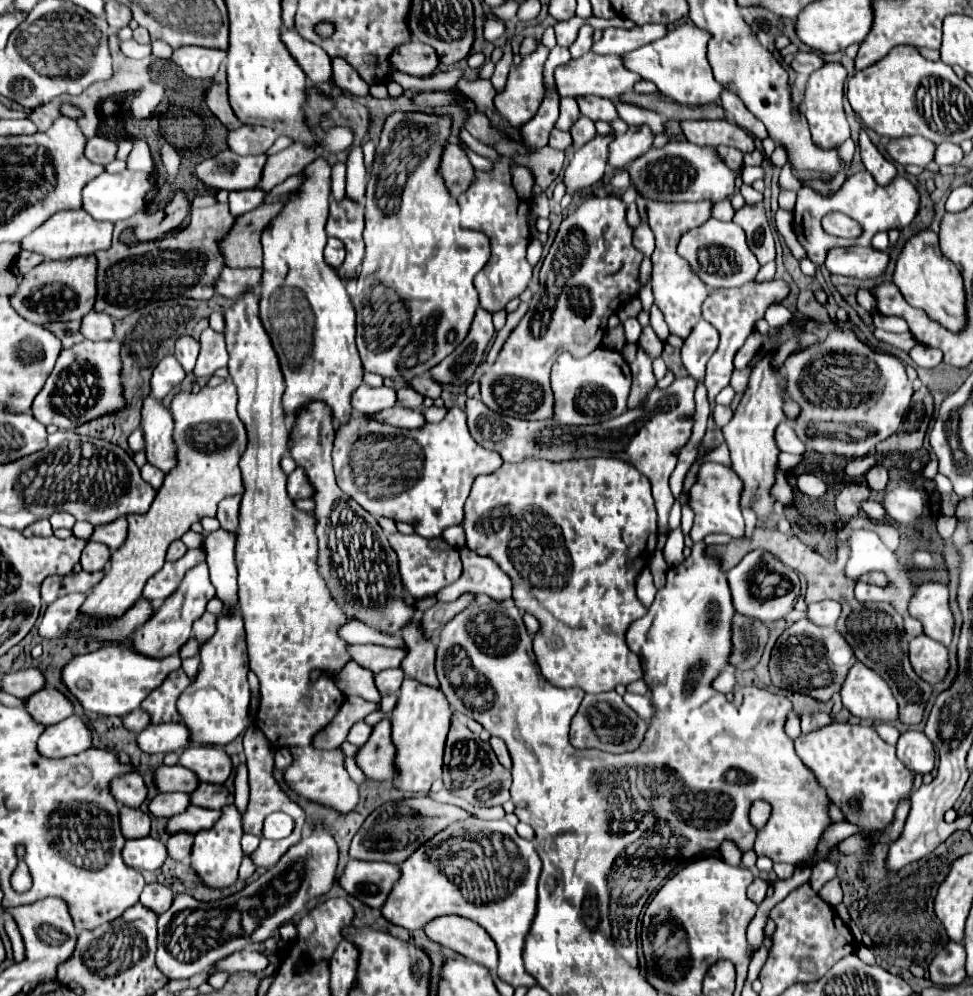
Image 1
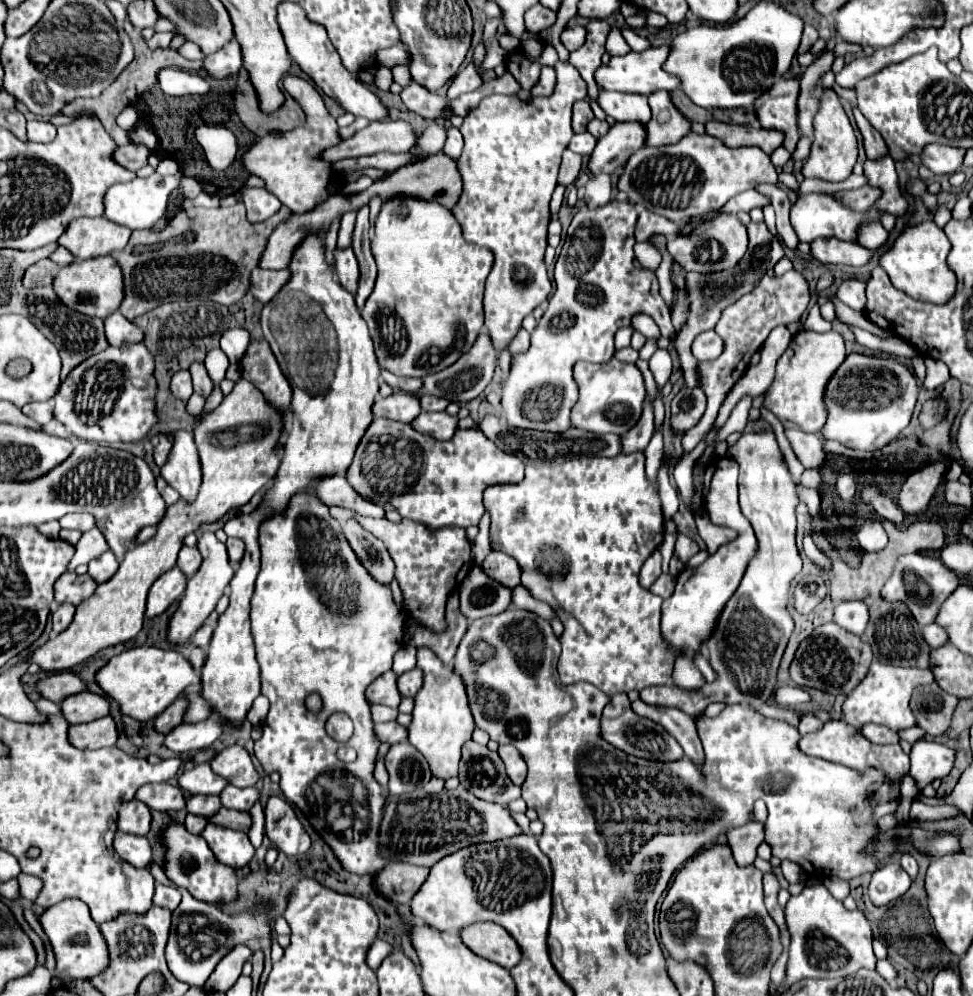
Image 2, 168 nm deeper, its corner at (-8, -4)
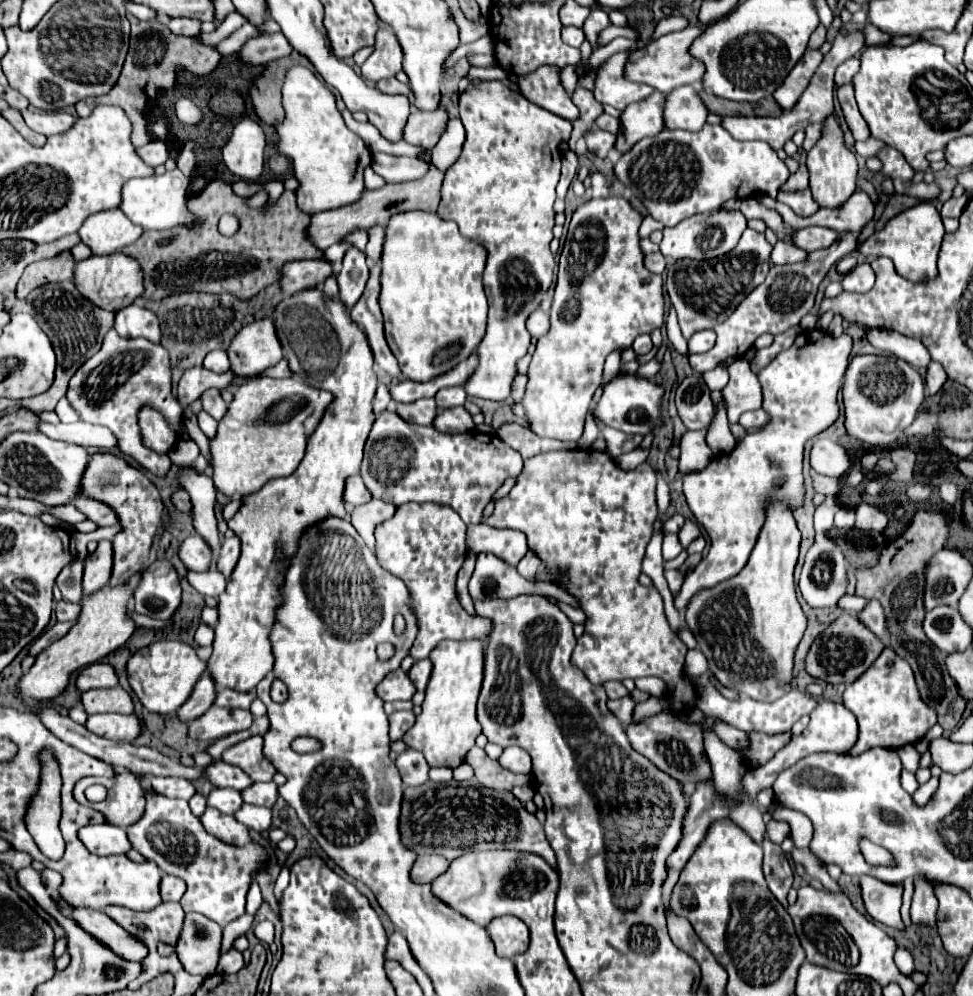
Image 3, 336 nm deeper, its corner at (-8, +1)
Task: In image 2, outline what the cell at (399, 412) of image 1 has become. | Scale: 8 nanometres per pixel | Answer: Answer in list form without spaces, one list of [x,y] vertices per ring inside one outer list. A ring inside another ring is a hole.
[[[421,412],[411,426],[435,440],[449,440],[457,428],[457,416],[449,416],[447,412]]]

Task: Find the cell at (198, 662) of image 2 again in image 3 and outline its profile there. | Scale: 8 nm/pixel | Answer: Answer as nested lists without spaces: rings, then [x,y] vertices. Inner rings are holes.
[[[201,623],[201,625],[197,627],[197,633],[195,633],[195,643],[197,643],[199,647],[209,647],[209,645],[213,643],[213,627]]]

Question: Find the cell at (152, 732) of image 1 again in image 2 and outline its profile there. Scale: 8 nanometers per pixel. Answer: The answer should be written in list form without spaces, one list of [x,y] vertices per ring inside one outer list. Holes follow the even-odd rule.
[[[209,716],[197,724],[179,724],[165,734],[165,746],[175,754],[197,752],[209,748],[221,736],[221,730],[223,722],[217,716]]]

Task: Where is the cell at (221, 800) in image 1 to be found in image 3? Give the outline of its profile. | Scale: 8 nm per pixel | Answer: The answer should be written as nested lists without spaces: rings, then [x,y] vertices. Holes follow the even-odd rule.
[[[253,783],[249,789],[241,791],[245,803],[259,807],[273,807],[277,803],[277,785],[271,783]]]

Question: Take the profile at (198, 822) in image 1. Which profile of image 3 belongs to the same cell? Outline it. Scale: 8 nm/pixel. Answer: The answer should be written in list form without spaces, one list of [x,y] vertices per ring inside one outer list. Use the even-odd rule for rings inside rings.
[[[243,805],[243,809],[239,809],[235,813],[237,821],[241,821],[243,825],[247,825],[253,831],[267,831],[271,827],[273,821],[273,813],[267,807],[253,807],[253,805]]]

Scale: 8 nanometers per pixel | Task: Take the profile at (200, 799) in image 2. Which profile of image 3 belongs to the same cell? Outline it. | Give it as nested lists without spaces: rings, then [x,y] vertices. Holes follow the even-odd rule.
[[[213,789],[207,797],[207,805],[213,805],[215,809],[219,809],[225,815],[233,815],[235,811],[241,809],[243,797],[235,789]]]

